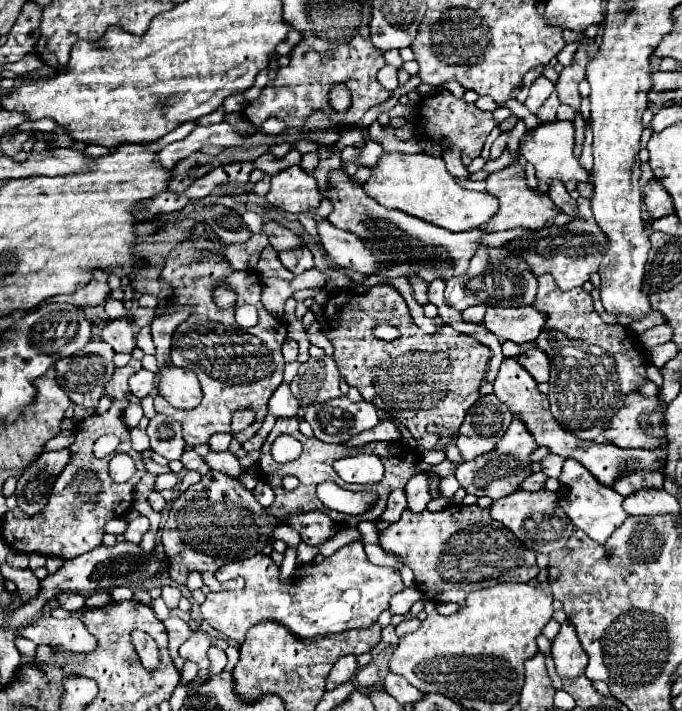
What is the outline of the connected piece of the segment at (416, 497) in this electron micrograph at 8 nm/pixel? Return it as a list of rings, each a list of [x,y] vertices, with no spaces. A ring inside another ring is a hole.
[[[416,474],[416,476],[410,478],[410,482],[406,484],[408,508],[412,508],[414,512],[422,512],[424,506],[428,506],[428,502],[432,500],[428,486],[430,486],[428,474]]]

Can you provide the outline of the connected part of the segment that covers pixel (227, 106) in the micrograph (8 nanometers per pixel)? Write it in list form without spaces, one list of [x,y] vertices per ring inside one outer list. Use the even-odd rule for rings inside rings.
[[[234,94],[234,96],[228,96],[222,106],[226,112],[242,112],[246,106],[246,100],[242,94]]]

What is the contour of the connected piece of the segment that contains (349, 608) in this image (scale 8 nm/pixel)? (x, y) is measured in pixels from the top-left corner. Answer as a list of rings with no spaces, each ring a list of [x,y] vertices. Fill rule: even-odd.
[[[352,542],[340,548],[336,554],[324,558],[322,564],[302,564],[286,580],[280,580],[278,564],[274,564],[274,560],[266,554],[224,564],[216,572],[216,578],[226,582],[232,574],[246,574],[246,586],[236,592],[222,590],[208,594],[206,602],[200,606],[200,612],[214,630],[238,644],[244,642],[250,626],[266,620],[286,626],[298,638],[370,628],[378,620],[380,612],[388,610],[388,600],[404,588],[398,572],[368,562],[362,542]]]

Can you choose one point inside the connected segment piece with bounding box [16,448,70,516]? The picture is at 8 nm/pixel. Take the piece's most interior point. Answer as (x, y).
(34, 486)

